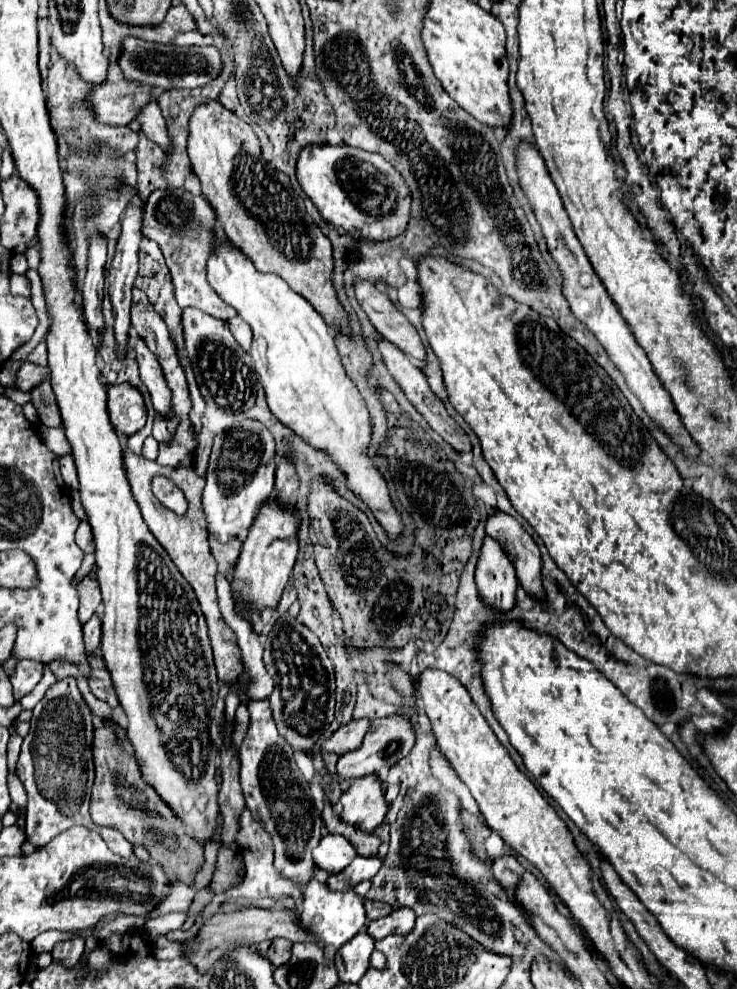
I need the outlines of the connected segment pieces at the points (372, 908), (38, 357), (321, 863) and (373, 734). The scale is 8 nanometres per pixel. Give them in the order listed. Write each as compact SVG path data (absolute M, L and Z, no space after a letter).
M365 901L365 911L367 911L367 919L373 921L373 919L381 919L385 915L389 915L393 911L391 905L387 903L381 903L381 901Z
M43 340L28 356L27 362L33 362L41 367L45 367L48 361L46 341Z
M325 835L313 851L313 861L317 861L317 867L325 869L329 875L343 871L355 857L357 849L341 835Z
M391 715L391 717L375 719L375 721L371 721L371 727L369 727L367 735L363 737L361 747L357 747L355 751L347 751L345 755L339 757L339 761L335 765L337 767L337 775L343 777L343 779L351 779L351 781L357 779L357 777L373 775L381 767L391 767L399 759L403 759L411 751L413 743L415 743L415 733L413 733L407 717Z

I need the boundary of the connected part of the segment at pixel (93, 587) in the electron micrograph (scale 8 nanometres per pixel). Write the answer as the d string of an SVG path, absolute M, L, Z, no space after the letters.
M83 577L81 583L77 585L79 591L79 615L81 615L81 623L87 623L91 619L91 615L95 613L95 609L101 603L101 593L99 593L99 585L95 579Z

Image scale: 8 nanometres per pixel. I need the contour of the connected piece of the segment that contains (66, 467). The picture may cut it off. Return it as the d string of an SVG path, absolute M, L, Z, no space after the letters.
M63 455L59 461L61 461L61 475L63 475L63 479L65 479L65 485L75 491L79 483L77 483L77 471L75 471L73 457L71 457L71 455Z

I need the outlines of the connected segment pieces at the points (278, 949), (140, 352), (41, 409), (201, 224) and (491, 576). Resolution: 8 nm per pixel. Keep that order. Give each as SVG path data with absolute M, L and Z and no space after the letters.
M285 939L271 941L271 947L265 953L265 957L271 961L273 967L279 967L281 963L285 963L289 959L289 955L291 955L291 943Z
M137 339L135 353L137 353L141 381L145 383L147 391L151 395L155 411L161 411L161 415L169 415L169 387L161 375L161 365L159 365L157 357L149 351L149 347L143 343L143 339Z
M45 379L43 383L39 383L37 387L31 389L31 401L37 409L39 421L45 427L59 427L61 425L61 415L59 415L59 407L51 389L49 379Z
M157 189L143 203L143 237L155 241L163 251L173 277L179 307L197 307L209 315L229 321L237 313L215 293L205 277L205 259L209 257L209 227L215 227L209 201L203 197L193 197L185 189Z
M493 537L483 539L475 569L475 583L485 603L501 611L513 607L517 589L515 567L501 549L501 543L497 543Z

